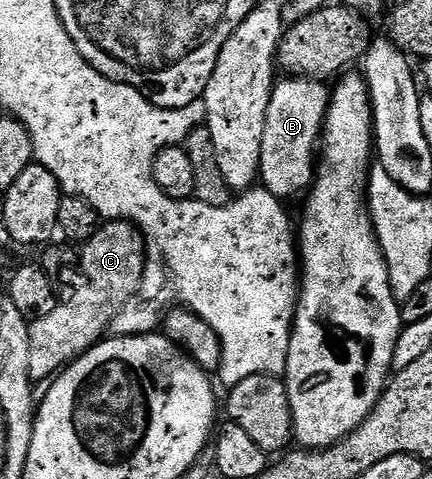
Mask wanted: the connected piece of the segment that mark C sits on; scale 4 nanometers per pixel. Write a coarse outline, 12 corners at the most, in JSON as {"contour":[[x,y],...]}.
{"contour":[[132,222],[82,243],[87,283],[30,323],[32,383],[100,341],[143,279]]}

